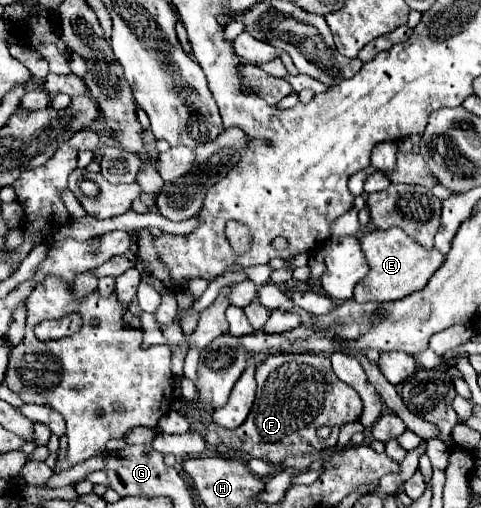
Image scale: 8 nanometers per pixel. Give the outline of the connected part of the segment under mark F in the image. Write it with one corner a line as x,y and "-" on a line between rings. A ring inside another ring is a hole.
280,354
264,360
256,370
256,402
242,426
236,430
224,430
210,424
204,440
212,446
226,444
242,450
252,458
268,458
272,464
280,464
290,454
310,454
324,450
338,442
340,428
356,422
362,414
362,400
354,388
336,378
330,360
322,354
-
328,426
332,430
328,440
320,440
316,430

